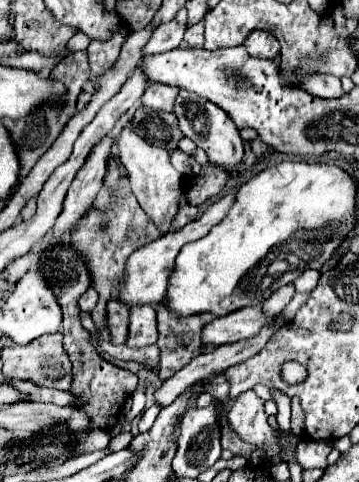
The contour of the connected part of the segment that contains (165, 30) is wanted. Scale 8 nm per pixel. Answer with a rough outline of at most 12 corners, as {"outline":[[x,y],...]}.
{"outline":[[177,19],[155,29],[147,53],[179,47],[187,27]]}

